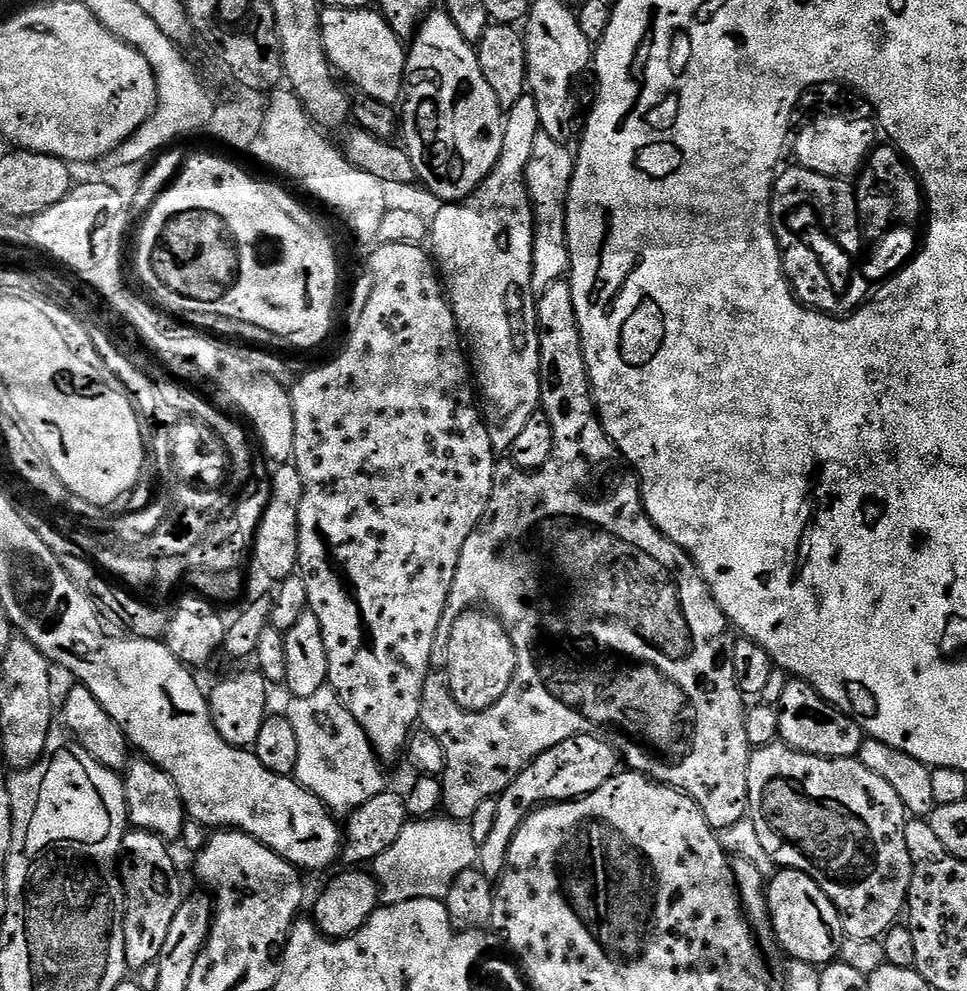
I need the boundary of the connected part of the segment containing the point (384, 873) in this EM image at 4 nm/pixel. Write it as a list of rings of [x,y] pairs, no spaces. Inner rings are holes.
[[[416,818],[402,830],[398,842],[390,846],[374,862],[374,875],[380,885],[380,899],[384,904],[397,904],[407,900],[443,900],[454,878],[478,860],[478,837],[472,833],[472,825],[451,818]]]

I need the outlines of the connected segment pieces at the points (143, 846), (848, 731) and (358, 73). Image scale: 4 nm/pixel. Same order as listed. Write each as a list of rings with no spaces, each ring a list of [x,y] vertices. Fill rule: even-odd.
[[[129,830],[120,847],[126,854],[122,860],[124,886],[124,945],[129,969],[155,965],[170,935],[170,922],[178,914],[178,906],[185,898],[180,892],[180,876],[176,873],[176,860],[172,857],[169,841],[152,832]]]
[[[789,679],[778,705],[779,739],[789,748],[814,754],[822,758],[859,757],[860,747],[866,739],[862,726],[854,716],[847,716],[840,708],[836,708],[826,698],[822,698],[805,680]]]
[[[325,7],[320,13],[320,33],[328,62],[363,95],[395,105],[404,94],[406,44],[384,21],[379,11],[367,8]],[[341,72],[341,73],[340,73]]]

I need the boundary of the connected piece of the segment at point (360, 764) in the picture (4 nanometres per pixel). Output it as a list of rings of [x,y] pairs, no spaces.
[[[326,686],[318,690],[318,694],[310,694],[310,698],[295,698],[291,703],[286,719],[294,726],[298,738],[294,779],[300,785],[323,800],[336,814],[351,814],[370,802],[370,798],[386,791],[385,765],[372,749],[368,735],[354,714],[350,714],[333,688]]]

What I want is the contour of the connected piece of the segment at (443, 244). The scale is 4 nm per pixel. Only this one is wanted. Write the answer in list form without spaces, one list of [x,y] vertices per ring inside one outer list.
[[[526,94],[522,98],[518,98],[518,102],[510,105],[504,117],[502,154],[498,158],[494,170],[476,187],[476,191],[471,196],[465,198],[465,200],[441,203],[439,205],[440,209],[436,212],[436,217],[430,220],[430,240],[432,236],[432,248],[430,247],[430,252],[434,257],[435,263],[438,265],[438,272],[442,277],[442,283],[446,289],[448,302],[452,305],[456,327],[466,337],[466,344],[470,349],[470,360],[474,365],[475,387],[478,389],[479,395],[483,399],[485,396],[488,399],[489,406],[492,407],[492,413],[487,413],[486,423],[488,425],[488,433],[490,434],[490,442],[497,453],[500,454],[507,453],[512,449],[514,441],[518,438],[518,434],[522,434],[522,429],[526,427],[526,422],[530,422],[530,418],[537,415],[538,409],[542,404],[540,394],[540,330],[536,322],[538,296],[535,291],[532,293],[532,284],[534,285],[532,259],[534,258],[535,214],[532,211],[532,202],[528,196],[527,182],[525,180],[527,163],[530,162],[531,151],[534,150],[534,140],[539,136],[541,131],[538,106],[534,102],[534,98],[531,94]]]

